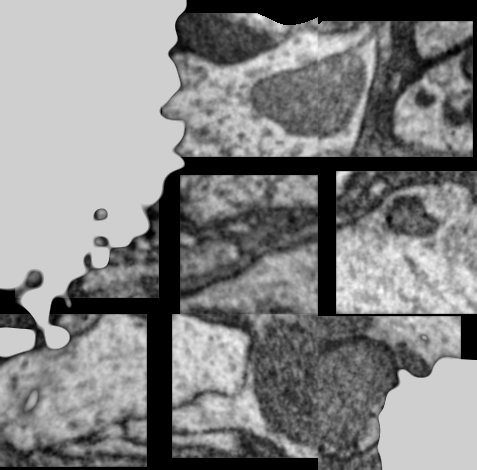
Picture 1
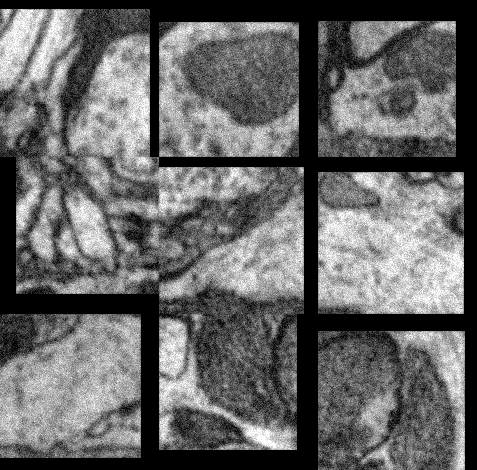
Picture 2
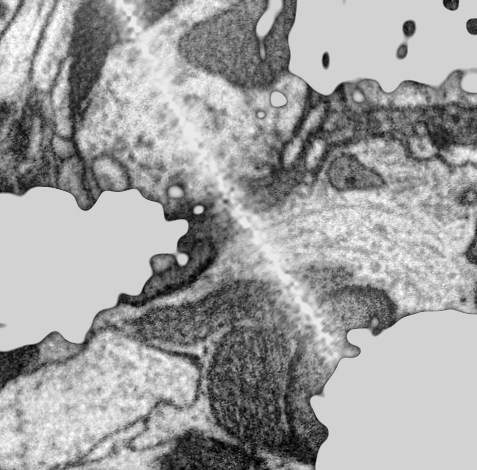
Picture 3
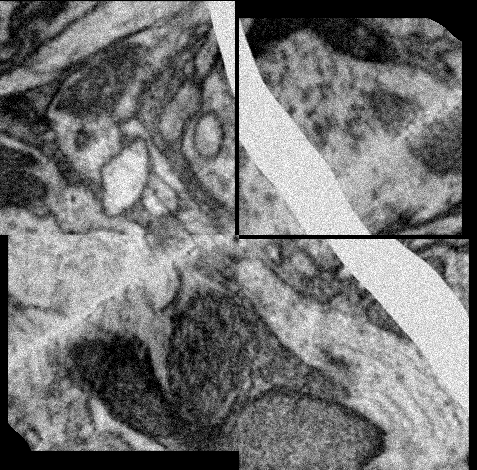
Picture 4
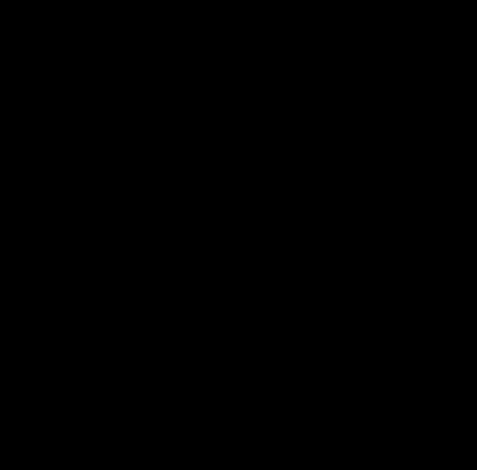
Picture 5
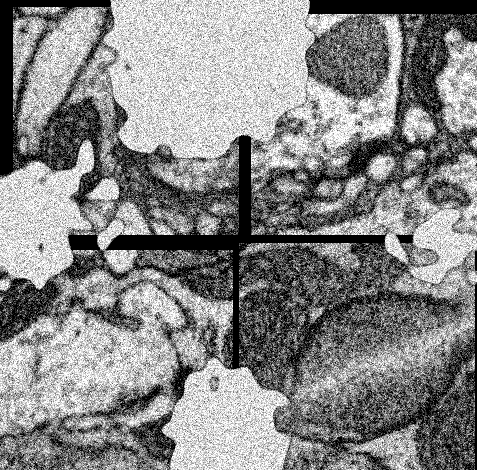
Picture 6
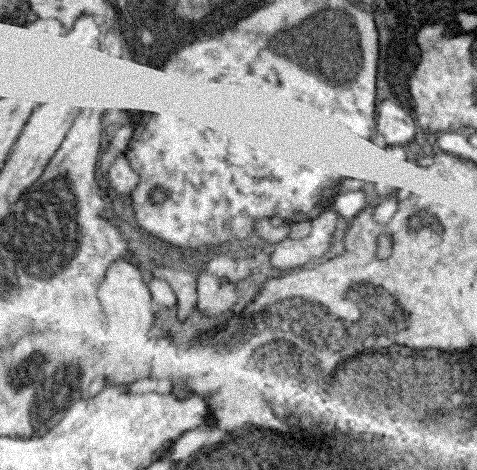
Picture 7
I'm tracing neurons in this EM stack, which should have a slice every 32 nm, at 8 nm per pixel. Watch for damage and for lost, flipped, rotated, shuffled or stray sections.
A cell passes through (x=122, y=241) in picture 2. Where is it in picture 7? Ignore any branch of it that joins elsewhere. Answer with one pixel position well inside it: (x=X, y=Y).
(x=161, y=291)

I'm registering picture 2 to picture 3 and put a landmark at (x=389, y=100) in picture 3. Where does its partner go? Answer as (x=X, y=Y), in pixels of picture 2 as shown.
(x=373, y=132)

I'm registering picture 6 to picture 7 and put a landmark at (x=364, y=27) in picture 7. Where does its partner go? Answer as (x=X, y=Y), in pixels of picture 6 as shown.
(x=388, y=32)

